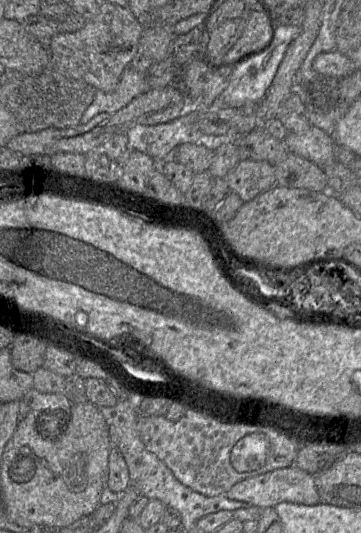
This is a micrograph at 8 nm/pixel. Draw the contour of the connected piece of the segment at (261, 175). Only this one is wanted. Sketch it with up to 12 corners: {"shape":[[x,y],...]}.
{"shape":[[242,158],[225,179],[248,202],[276,185],[275,167]]}

